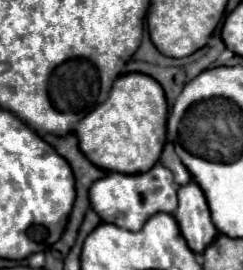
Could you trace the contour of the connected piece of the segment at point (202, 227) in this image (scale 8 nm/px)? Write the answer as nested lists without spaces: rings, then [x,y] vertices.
[[[194,181],[182,185],[178,189],[177,197],[178,206],[174,219],[178,221],[178,227],[188,243],[188,247],[194,253],[202,253],[218,235],[218,231],[210,219],[206,197],[204,197],[202,189],[198,187],[198,183],[194,183]]]

